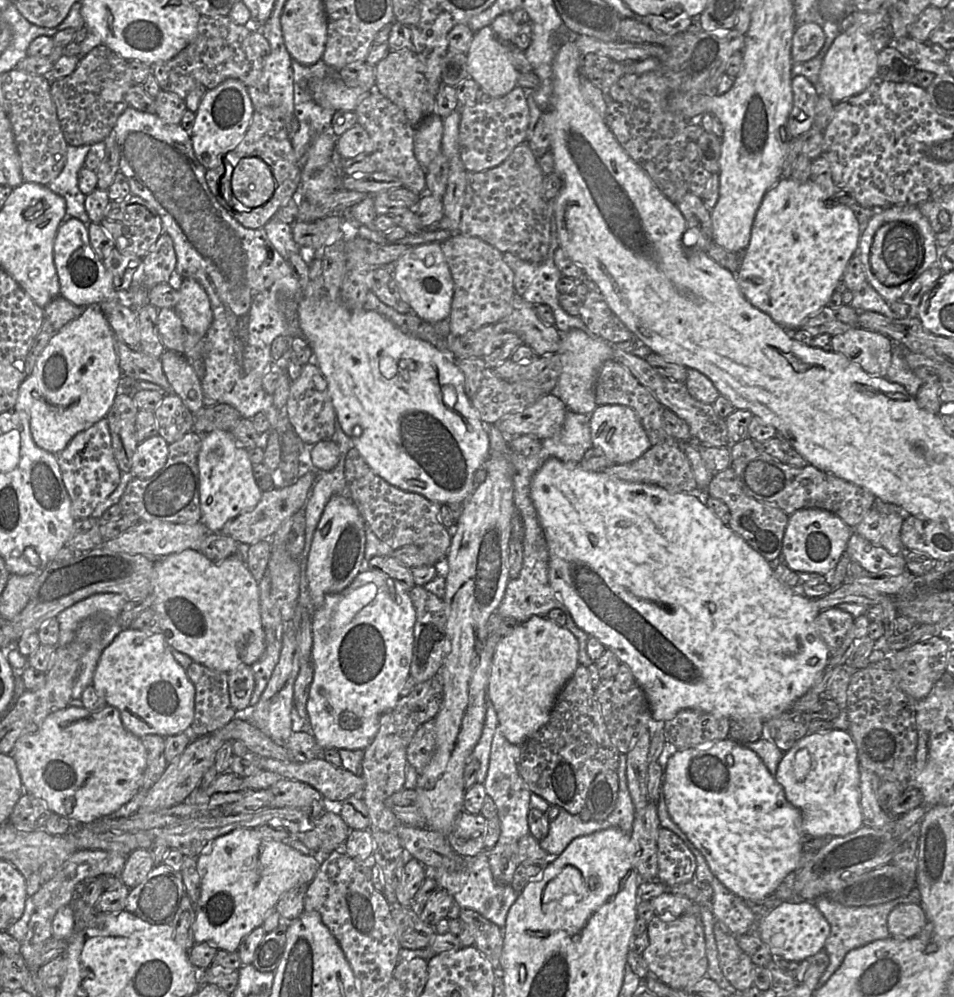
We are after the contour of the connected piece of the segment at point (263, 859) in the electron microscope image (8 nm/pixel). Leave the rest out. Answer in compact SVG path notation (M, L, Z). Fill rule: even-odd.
M239 828L215 838L197 856L200 897L195 904L194 941L209 942L218 949L237 952L242 939L264 923L281 896L294 887L309 884L322 862L312 854L303 854L288 843L264 838L256 829Z

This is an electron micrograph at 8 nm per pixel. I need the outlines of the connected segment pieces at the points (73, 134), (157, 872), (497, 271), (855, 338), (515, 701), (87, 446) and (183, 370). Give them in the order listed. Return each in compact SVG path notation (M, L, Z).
M105 44L95 46L80 59L76 69L68 76L51 81L50 94L55 104L57 117L68 146L93 145L103 142L111 133L119 116L128 108L125 95L134 84L128 61Z
M162 863L155 865L141 883L130 888L124 910L150 924L171 925L185 894L181 872Z
M452 234L441 249L454 282L454 295L448 317L450 335L458 337L495 324L513 311L514 273L504 261L503 253L478 237Z
M854 328L831 337L832 351L858 363L869 375L885 377L891 363L892 340L882 333Z
M537 615L501 639L492 656L488 698L511 744L523 745L548 723L558 694L580 665L578 652L578 640L569 629Z
M107 418L76 434L70 443L55 454L62 479L71 499L75 520L90 517L97 505L111 495L120 483L121 473L114 456Z
M165 350L160 357L164 373L178 395L191 413L196 413L203 405L201 380L181 354Z

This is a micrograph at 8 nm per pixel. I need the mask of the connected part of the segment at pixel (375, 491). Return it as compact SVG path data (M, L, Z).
M352 447L345 456L344 475L348 497L376 537L393 550L416 545L428 558L428 565L443 562L449 551L452 532L439 520L440 505L424 496L401 490L373 473L360 453Z

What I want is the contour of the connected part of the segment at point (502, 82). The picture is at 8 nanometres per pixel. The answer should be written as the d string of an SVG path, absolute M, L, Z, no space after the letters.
M491 27L476 32L466 54L469 77L492 98L499 98L518 85L515 69L506 43L500 41Z

